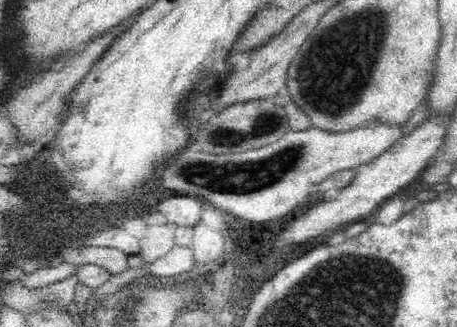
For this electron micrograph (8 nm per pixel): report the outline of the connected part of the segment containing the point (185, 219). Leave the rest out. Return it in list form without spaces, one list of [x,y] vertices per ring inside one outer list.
[[[174,196],[162,200],[158,211],[170,224],[181,228],[194,228],[201,220],[203,206],[199,200],[188,196]]]

